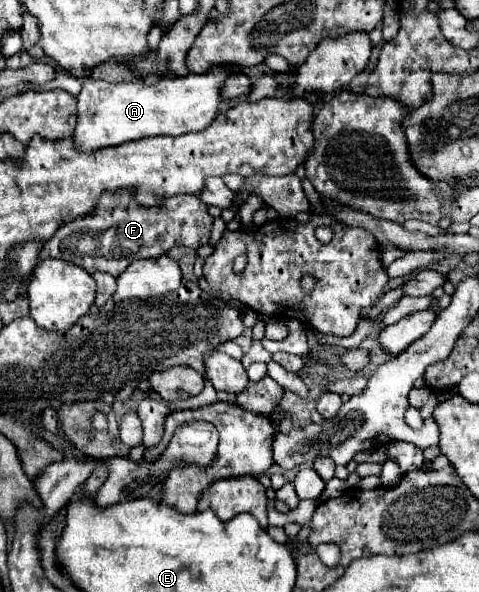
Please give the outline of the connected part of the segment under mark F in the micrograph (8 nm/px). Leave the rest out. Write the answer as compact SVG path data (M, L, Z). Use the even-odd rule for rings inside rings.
M124 189L122 193L106 193L106 197L110 199L102 199L98 203L98 213L94 217L86 217L82 221L72 221L70 225L62 225L62 229L58 229L58 233L42 247L38 261L62 259L82 265L86 253L80 251L80 241L84 237L98 241L106 229L112 229L110 257L108 259L96 257L94 271L102 269L118 277L128 267L128 263L136 259L158 259L174 245L188 245L196 249L200 245L206 245L210 239L214 219L208 213L208 205L204 205L198 197L172 197L170 201L166 201L166 205L158 209L142 209L140 205L134 205L134 197L130 197L130 189ZM100 261L106 261L106 265L100 267Z

